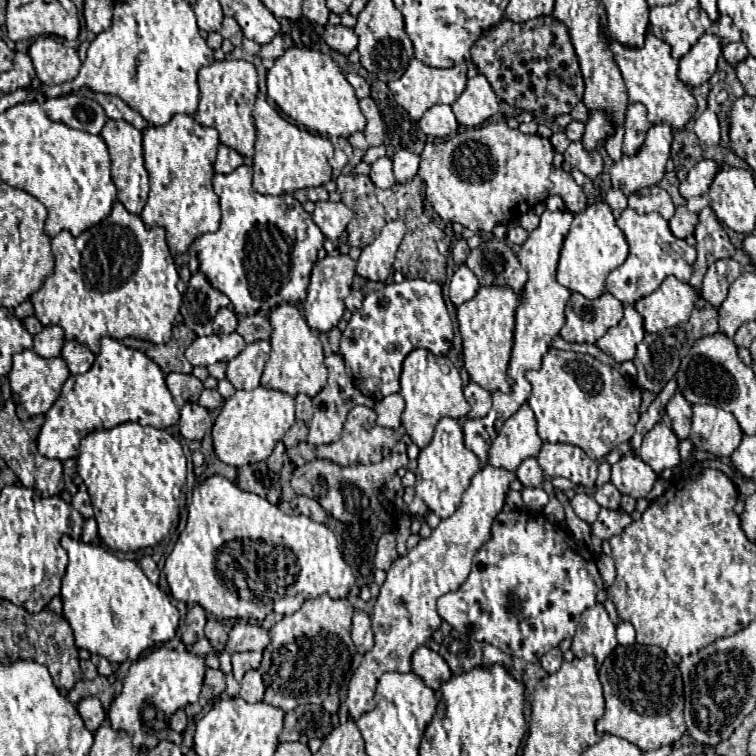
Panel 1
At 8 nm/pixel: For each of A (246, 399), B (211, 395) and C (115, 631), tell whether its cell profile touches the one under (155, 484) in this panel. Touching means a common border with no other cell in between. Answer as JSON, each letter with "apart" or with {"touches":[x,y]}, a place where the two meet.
{"A":"apart","B":"apart","C":{"touches":[106,547]}}

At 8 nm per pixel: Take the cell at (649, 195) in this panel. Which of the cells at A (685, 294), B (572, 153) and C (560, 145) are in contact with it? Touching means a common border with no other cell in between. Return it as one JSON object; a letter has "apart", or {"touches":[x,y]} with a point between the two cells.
{"A":"apart","B":"apart","C":"apart"}

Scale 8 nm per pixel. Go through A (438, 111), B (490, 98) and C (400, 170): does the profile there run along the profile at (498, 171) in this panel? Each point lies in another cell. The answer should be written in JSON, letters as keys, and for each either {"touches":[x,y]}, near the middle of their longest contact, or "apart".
{"A":{"touches":[445,136]},"B":{"touches":[473,126]},"C":{"touches":[418,164]}}

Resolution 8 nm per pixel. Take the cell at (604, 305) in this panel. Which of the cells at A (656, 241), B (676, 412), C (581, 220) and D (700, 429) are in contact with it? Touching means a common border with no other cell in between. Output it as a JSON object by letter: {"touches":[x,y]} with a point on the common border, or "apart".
{"A":{"touches":[615,297]},"B":"apart","C":{"touches":[585,296]},"D":"apart"}

